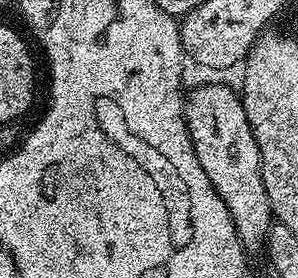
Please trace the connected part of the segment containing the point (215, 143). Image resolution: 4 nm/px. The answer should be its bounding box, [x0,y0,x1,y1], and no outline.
[184,83,273,249]

